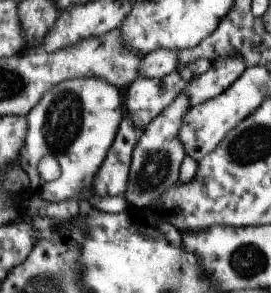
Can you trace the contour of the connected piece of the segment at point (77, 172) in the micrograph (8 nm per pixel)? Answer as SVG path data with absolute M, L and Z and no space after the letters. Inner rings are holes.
M67 78L51 86L39 104L26 114L27 130L18 163L29 180L37 184L43 201L87 199L92 194L91 182L107 154L122 118L123 93L101 78ZM51 154L59 164L59 178L45 182L37 174L37 162Z

